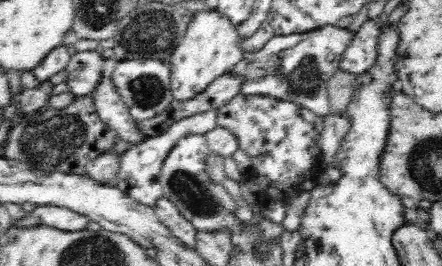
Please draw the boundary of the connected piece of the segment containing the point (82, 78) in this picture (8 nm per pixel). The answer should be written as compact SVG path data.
M98 50L73 55L66 68L69 92L76 98L91 94L102 76L104 60Z

